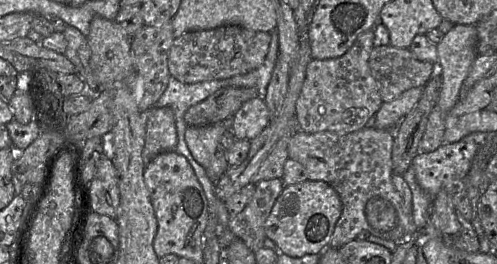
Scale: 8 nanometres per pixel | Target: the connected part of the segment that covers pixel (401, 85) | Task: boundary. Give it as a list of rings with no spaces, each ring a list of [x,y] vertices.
[[[391,45],[372,49],[369,68],[383,102],[391,102],[411,88],[424,87],[436,73],[436,63],[420,61],[409,48]]]

